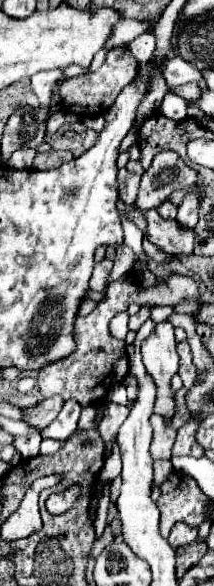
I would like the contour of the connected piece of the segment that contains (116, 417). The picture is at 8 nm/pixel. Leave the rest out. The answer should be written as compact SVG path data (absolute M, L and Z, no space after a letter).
M104 400L104 418L102 418L98 430L100 430L100 436L104 438L104 442L108 444L110 450L112 450L112 440L116 438L116 432L122 426L122 422L126 420L128 412L130 410L126 406L116 404L112 400Z

